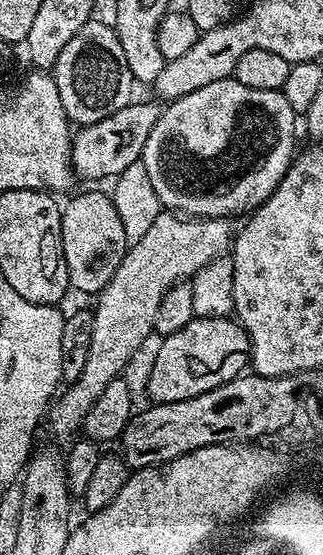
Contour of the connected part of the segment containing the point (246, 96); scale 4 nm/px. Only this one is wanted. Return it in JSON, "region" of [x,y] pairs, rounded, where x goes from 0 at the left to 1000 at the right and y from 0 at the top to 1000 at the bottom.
{"region":[[[724,141],[647,148],[622,162],[573,169],[573,177],[526,182],[461,240],[440,286],[492,366],[545,386],[632,396],[783,384],[858,342],[916,279],[913,216],[920,204],[870,162],[783,162],[783,155],[759,155]]]}

